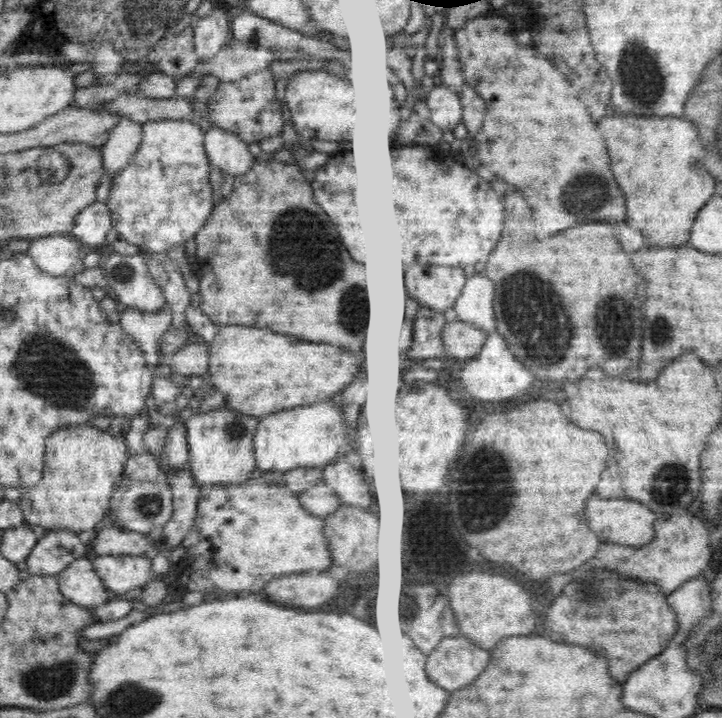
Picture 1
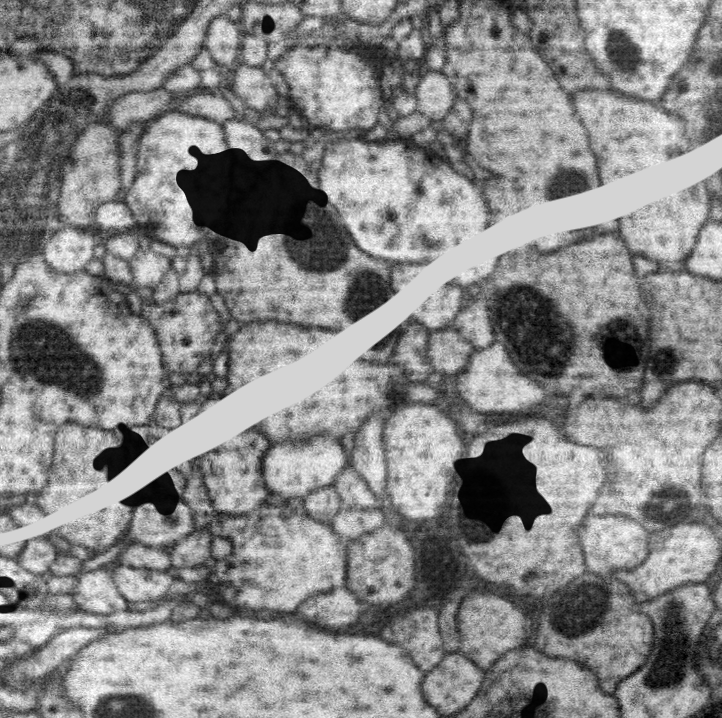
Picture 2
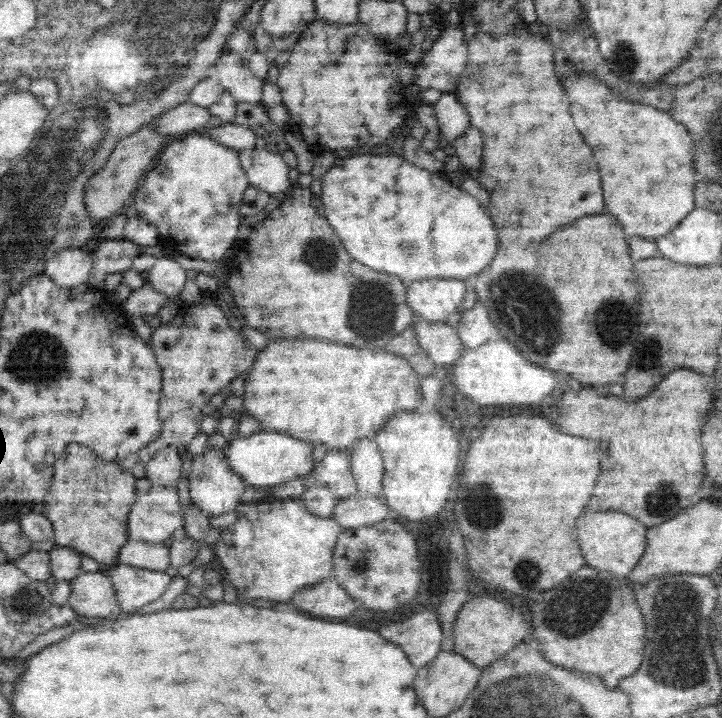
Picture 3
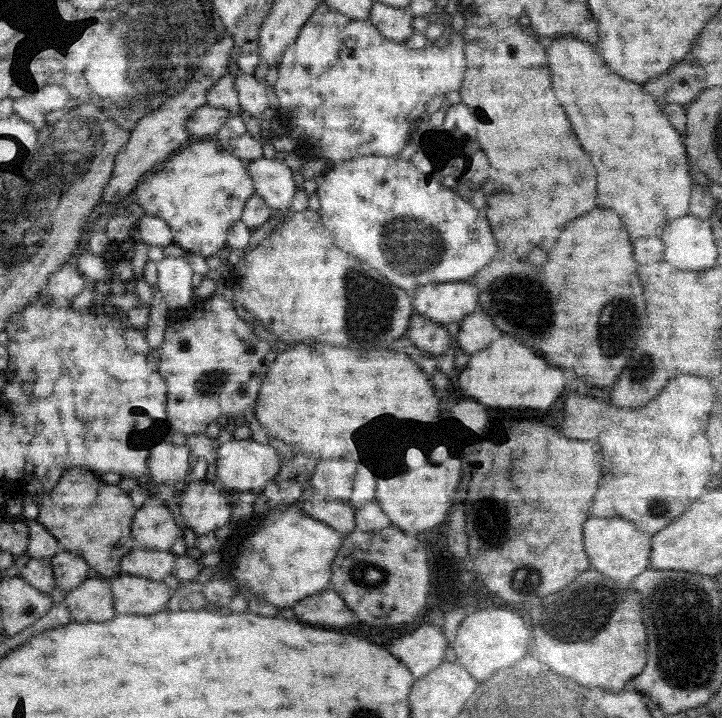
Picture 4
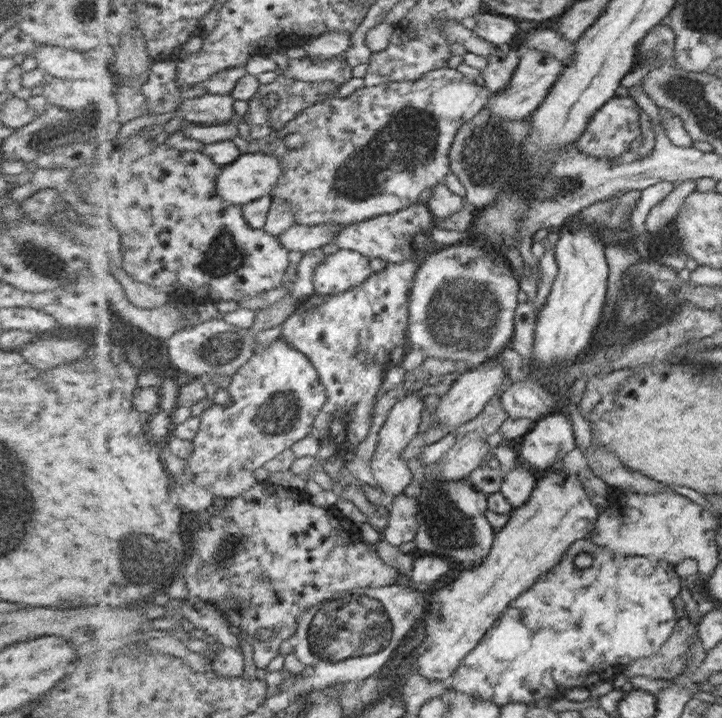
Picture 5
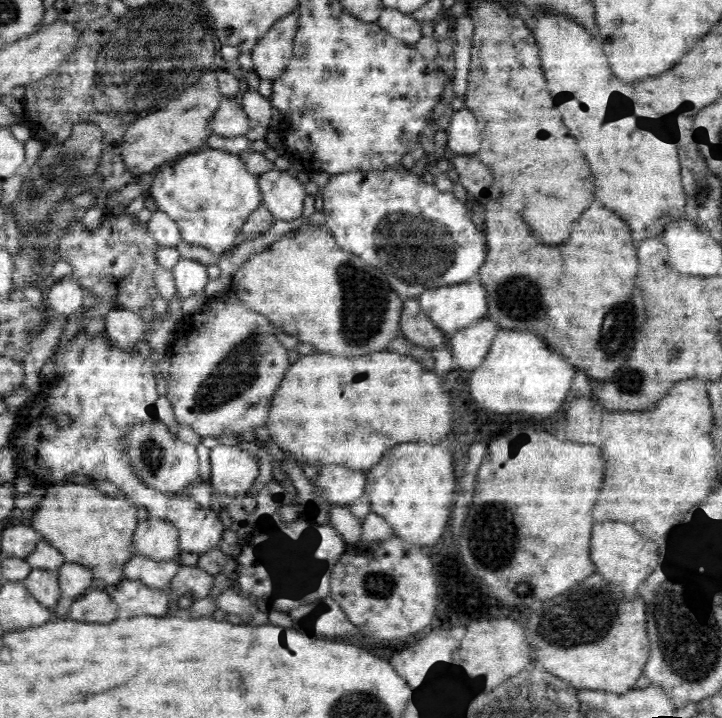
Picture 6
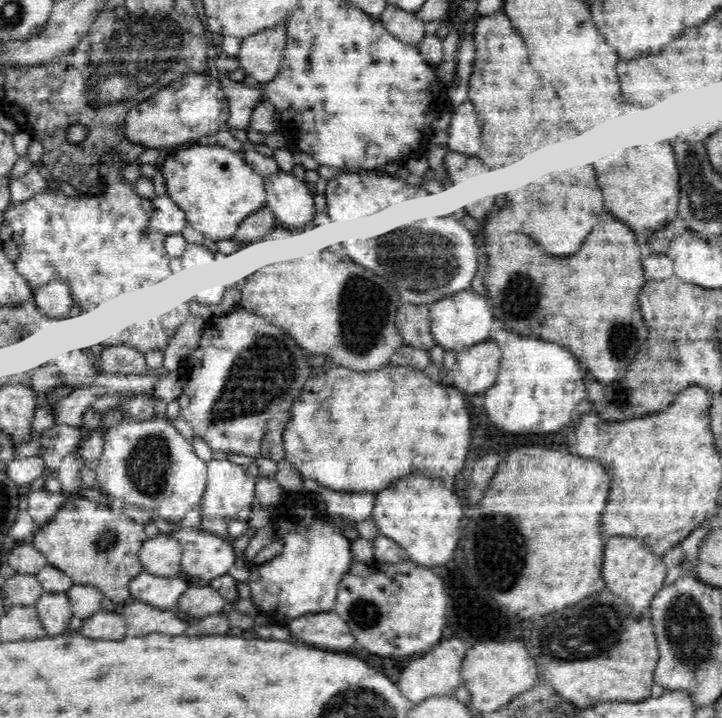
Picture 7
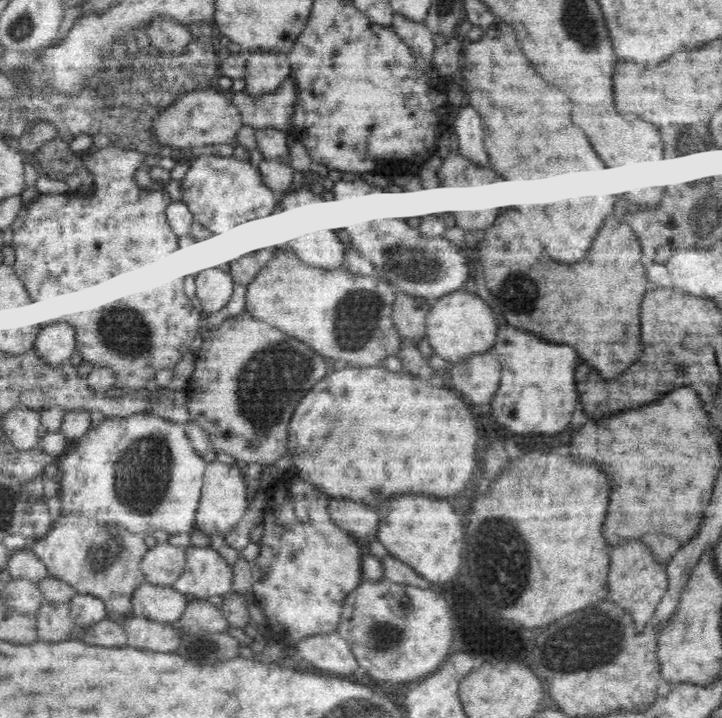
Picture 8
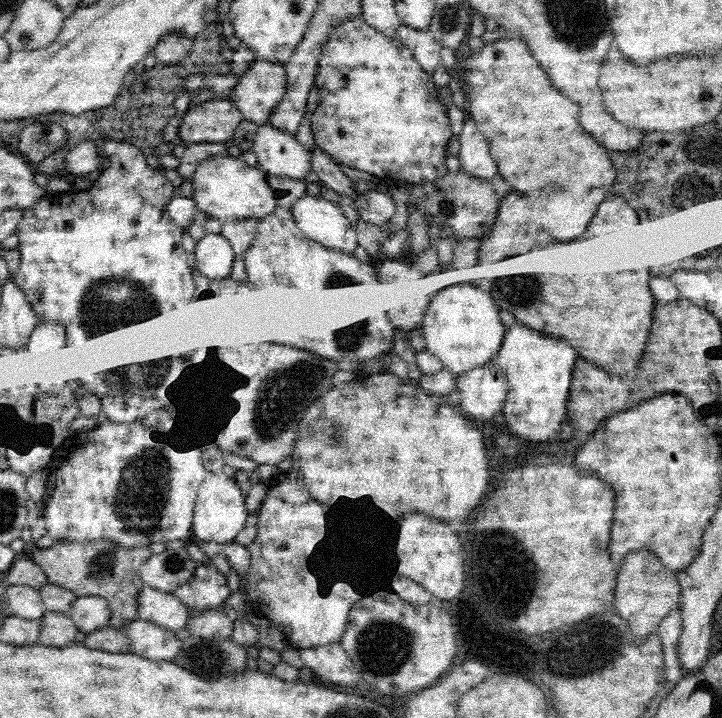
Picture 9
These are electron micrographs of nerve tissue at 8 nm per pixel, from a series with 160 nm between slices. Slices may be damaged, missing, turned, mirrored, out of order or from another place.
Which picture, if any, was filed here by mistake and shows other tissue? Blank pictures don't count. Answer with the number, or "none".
5

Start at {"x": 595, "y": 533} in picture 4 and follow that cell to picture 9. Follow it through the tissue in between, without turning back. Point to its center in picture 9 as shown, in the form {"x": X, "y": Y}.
{"x": 646, "y": 591}

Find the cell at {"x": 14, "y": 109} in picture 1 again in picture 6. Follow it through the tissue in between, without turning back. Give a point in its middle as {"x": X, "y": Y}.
{"x": 4, "y": 155}

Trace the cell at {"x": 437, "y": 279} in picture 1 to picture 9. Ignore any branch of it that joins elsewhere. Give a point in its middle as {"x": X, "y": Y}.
{"x": 463, "y": 326}

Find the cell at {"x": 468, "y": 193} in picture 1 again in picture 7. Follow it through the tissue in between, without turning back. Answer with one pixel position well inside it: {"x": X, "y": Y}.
{"x": 425, "y": 257}

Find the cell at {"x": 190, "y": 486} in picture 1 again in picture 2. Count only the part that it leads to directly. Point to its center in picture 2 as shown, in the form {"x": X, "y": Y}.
{"x": 193, "y": 551}

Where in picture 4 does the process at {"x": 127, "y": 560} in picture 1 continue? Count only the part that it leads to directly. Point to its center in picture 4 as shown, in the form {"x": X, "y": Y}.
{"x": 133, "y": 595}

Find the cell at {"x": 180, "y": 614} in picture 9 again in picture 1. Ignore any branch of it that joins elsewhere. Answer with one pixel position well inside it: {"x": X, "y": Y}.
{"x": 110, "y": 540}

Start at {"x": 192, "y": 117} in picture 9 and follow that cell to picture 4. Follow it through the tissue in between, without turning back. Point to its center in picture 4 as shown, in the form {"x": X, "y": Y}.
{"x": 154, "y": 138}

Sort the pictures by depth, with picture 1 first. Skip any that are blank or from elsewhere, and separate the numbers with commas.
1, 2, 3, 4, 6, 7, 8, 9

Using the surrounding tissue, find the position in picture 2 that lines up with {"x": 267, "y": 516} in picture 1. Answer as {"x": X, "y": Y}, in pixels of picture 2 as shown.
{"x": 290, "y": 532}

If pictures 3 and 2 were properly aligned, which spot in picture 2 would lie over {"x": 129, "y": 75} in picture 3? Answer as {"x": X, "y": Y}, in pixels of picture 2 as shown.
{"x": 120, "y": 59}

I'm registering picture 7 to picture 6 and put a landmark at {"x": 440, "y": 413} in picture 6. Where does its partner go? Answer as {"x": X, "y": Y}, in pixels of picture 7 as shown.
{"x": 445, "y": 425}

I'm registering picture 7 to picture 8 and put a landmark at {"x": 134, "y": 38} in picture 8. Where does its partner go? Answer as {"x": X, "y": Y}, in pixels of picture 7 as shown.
{"x": 131, "y": 35}

